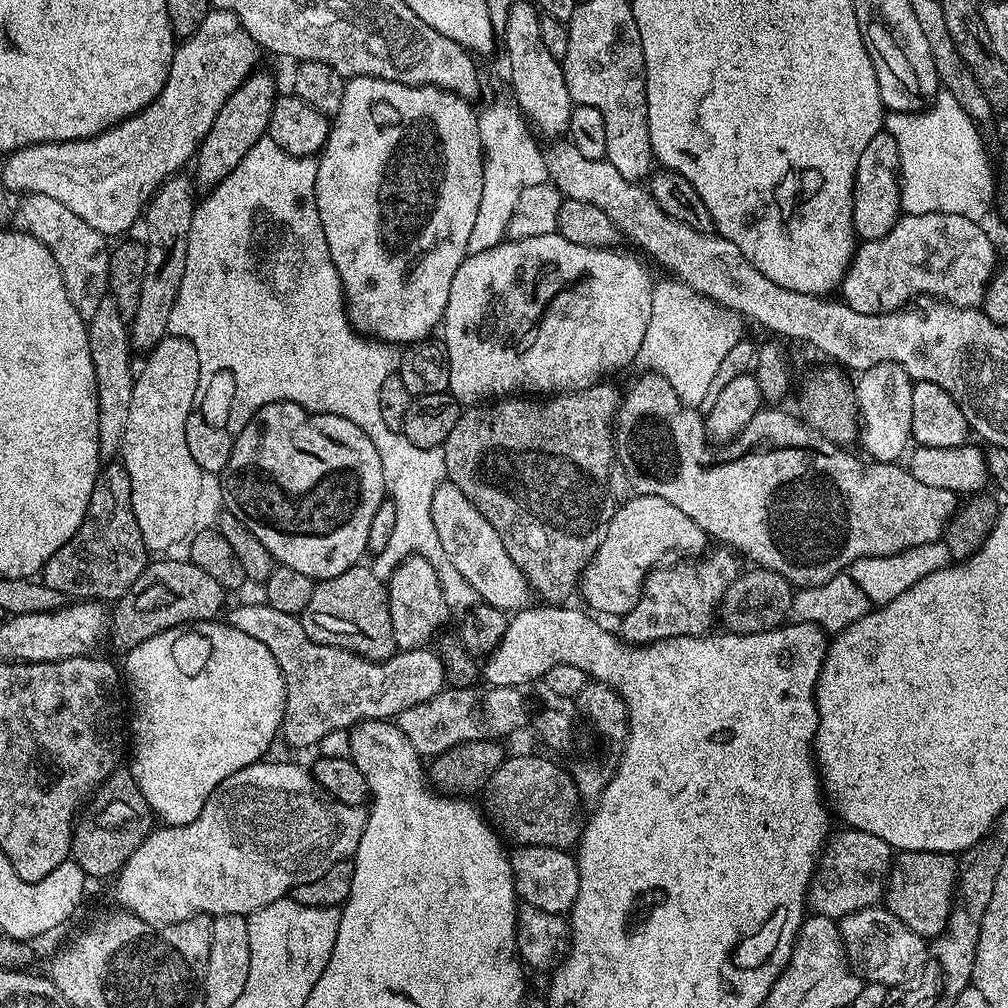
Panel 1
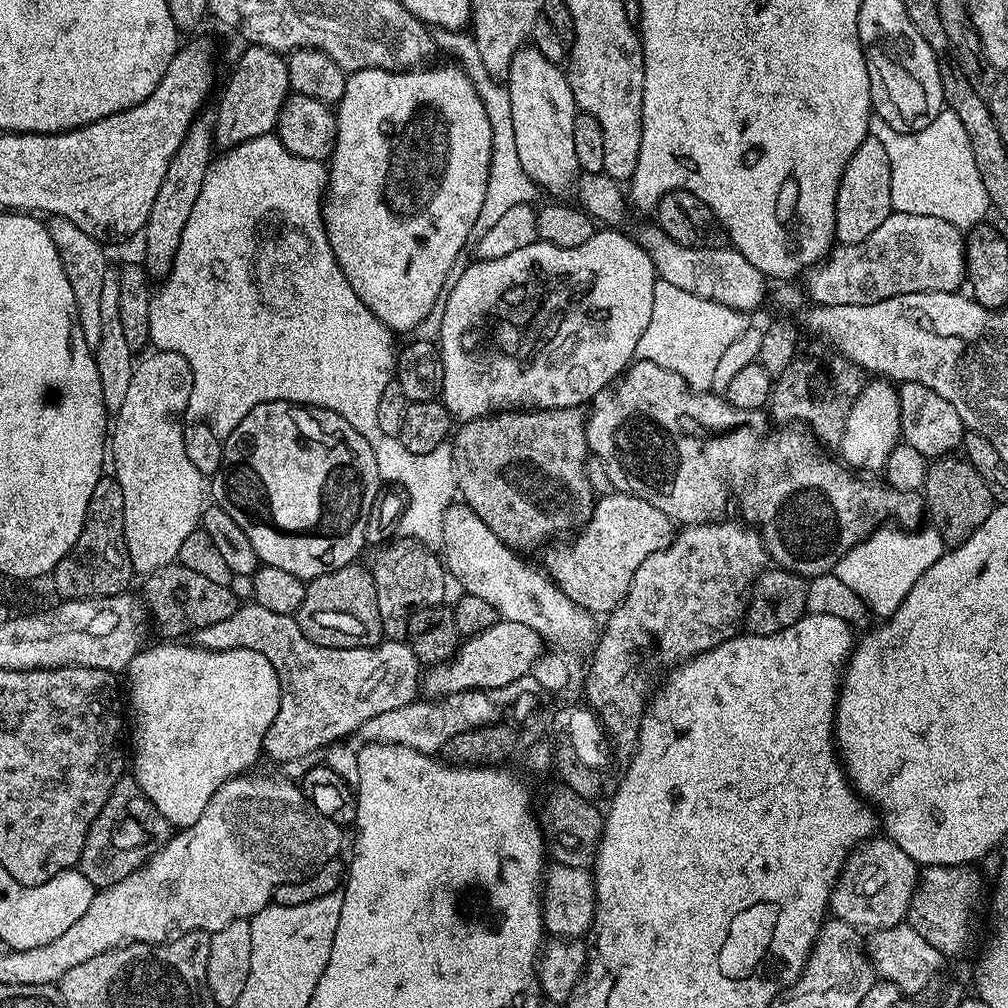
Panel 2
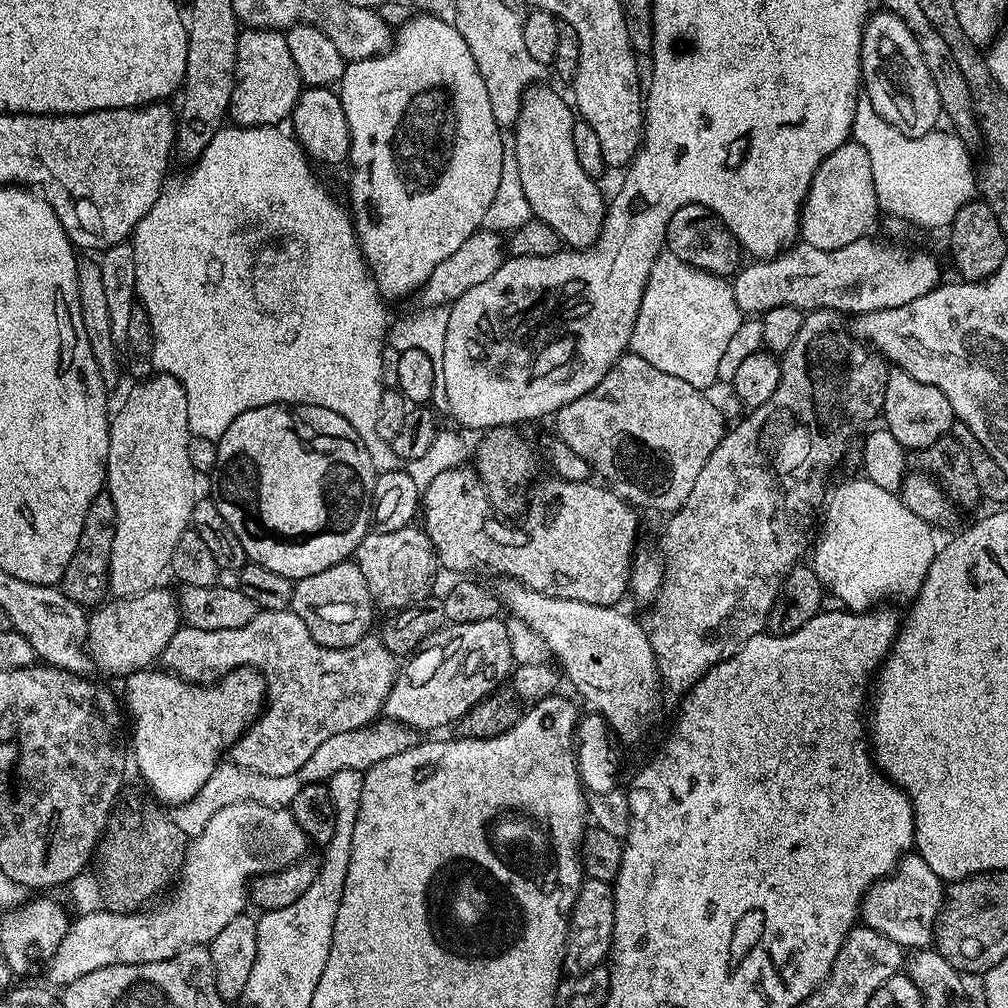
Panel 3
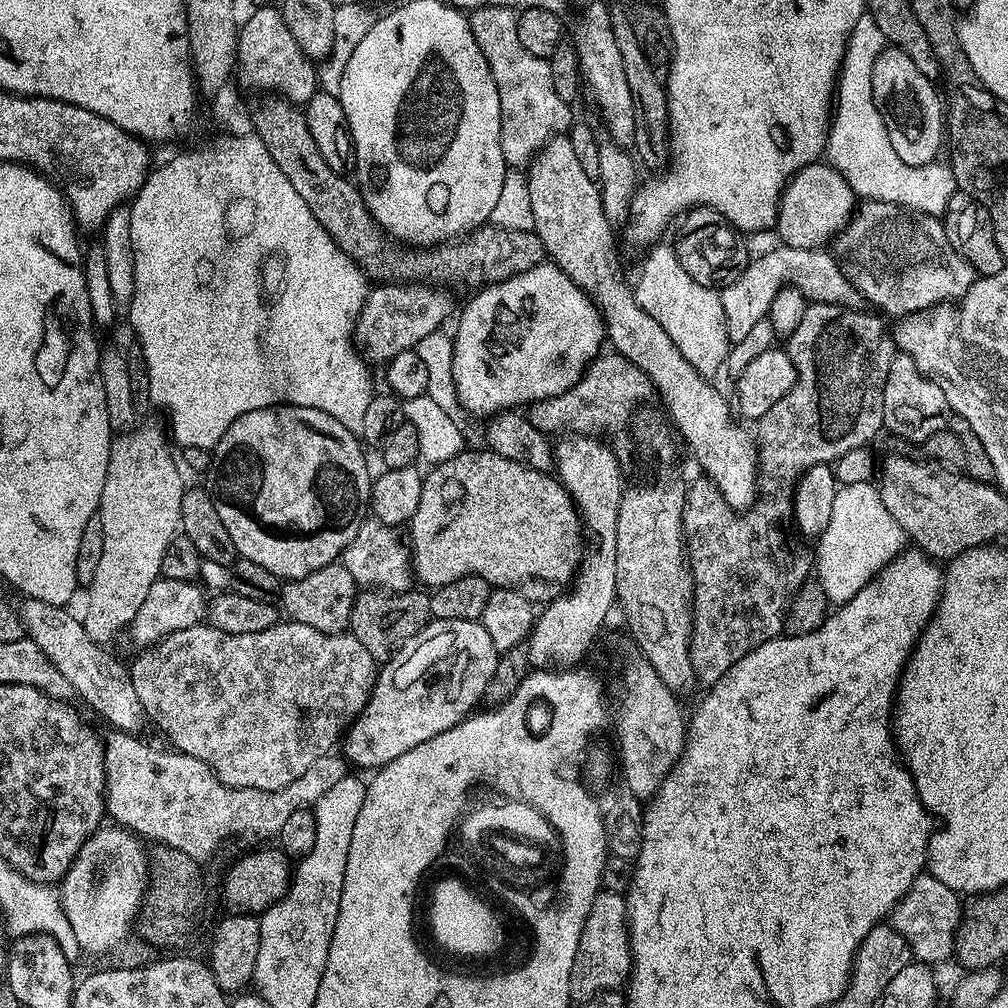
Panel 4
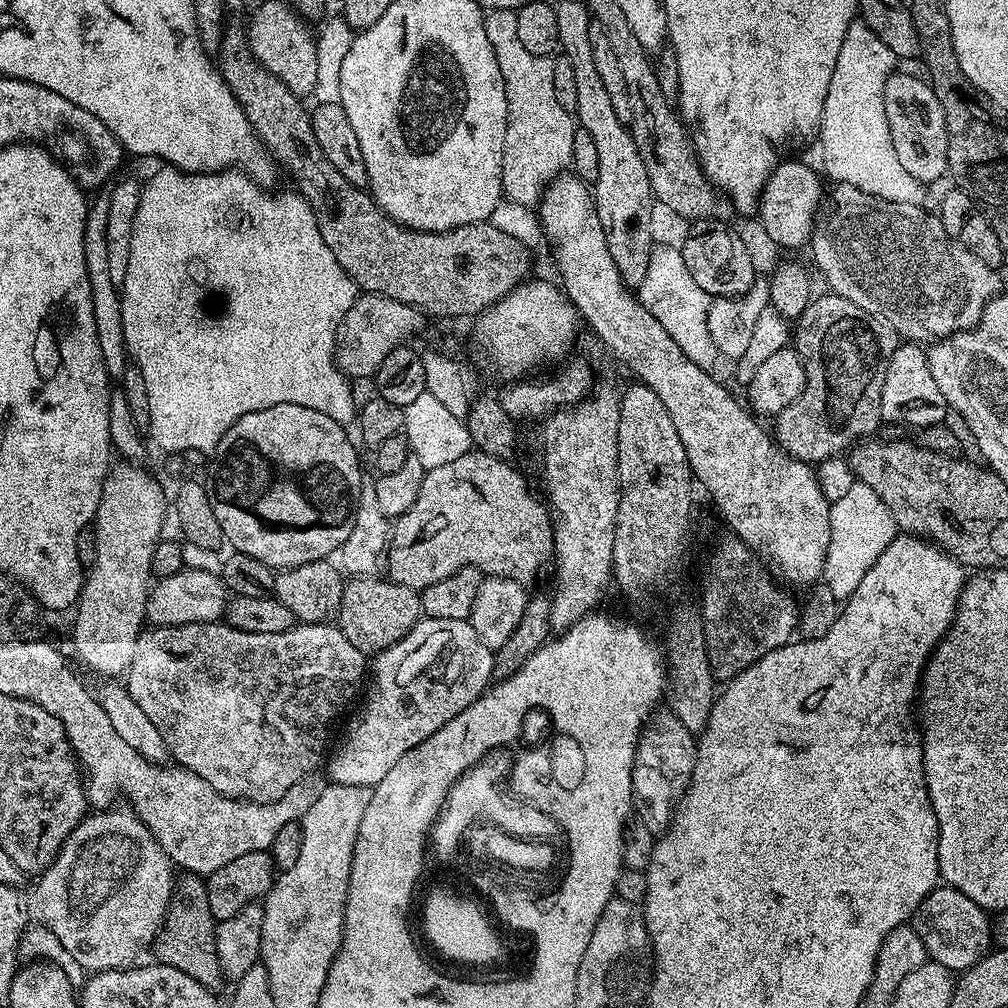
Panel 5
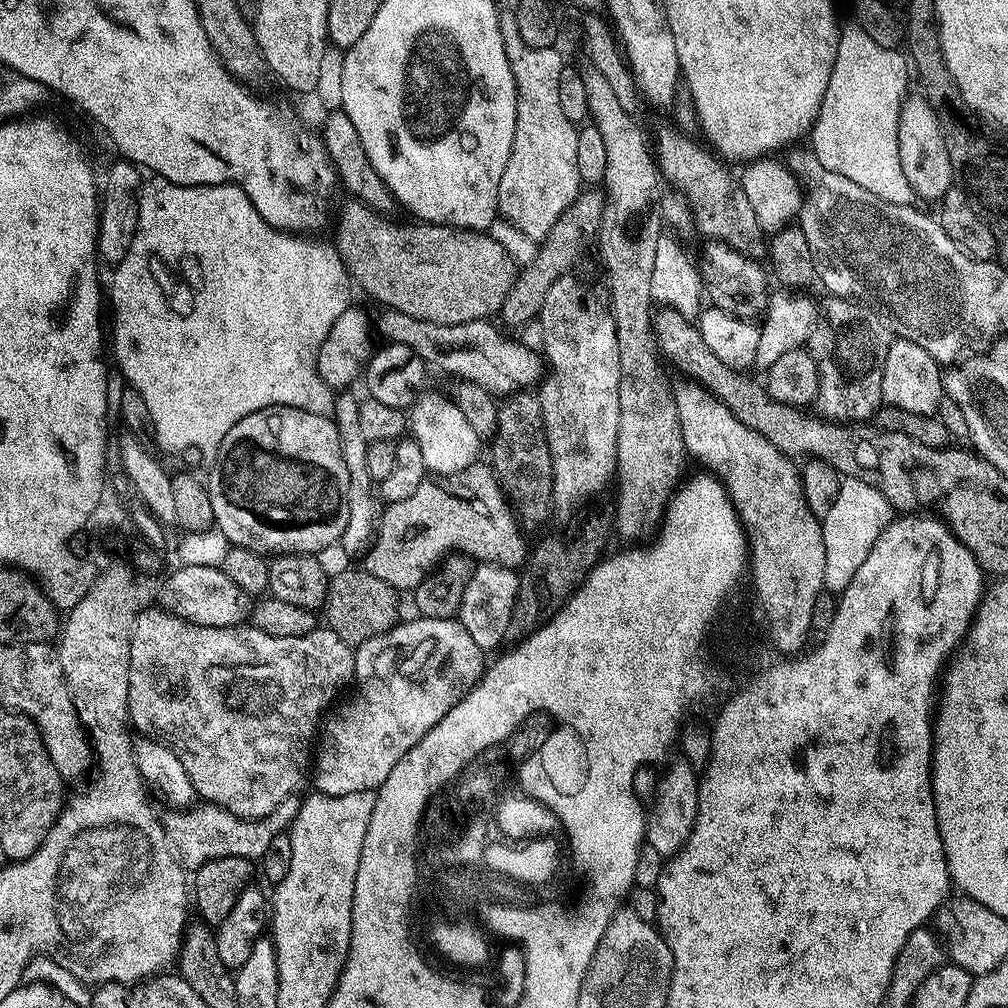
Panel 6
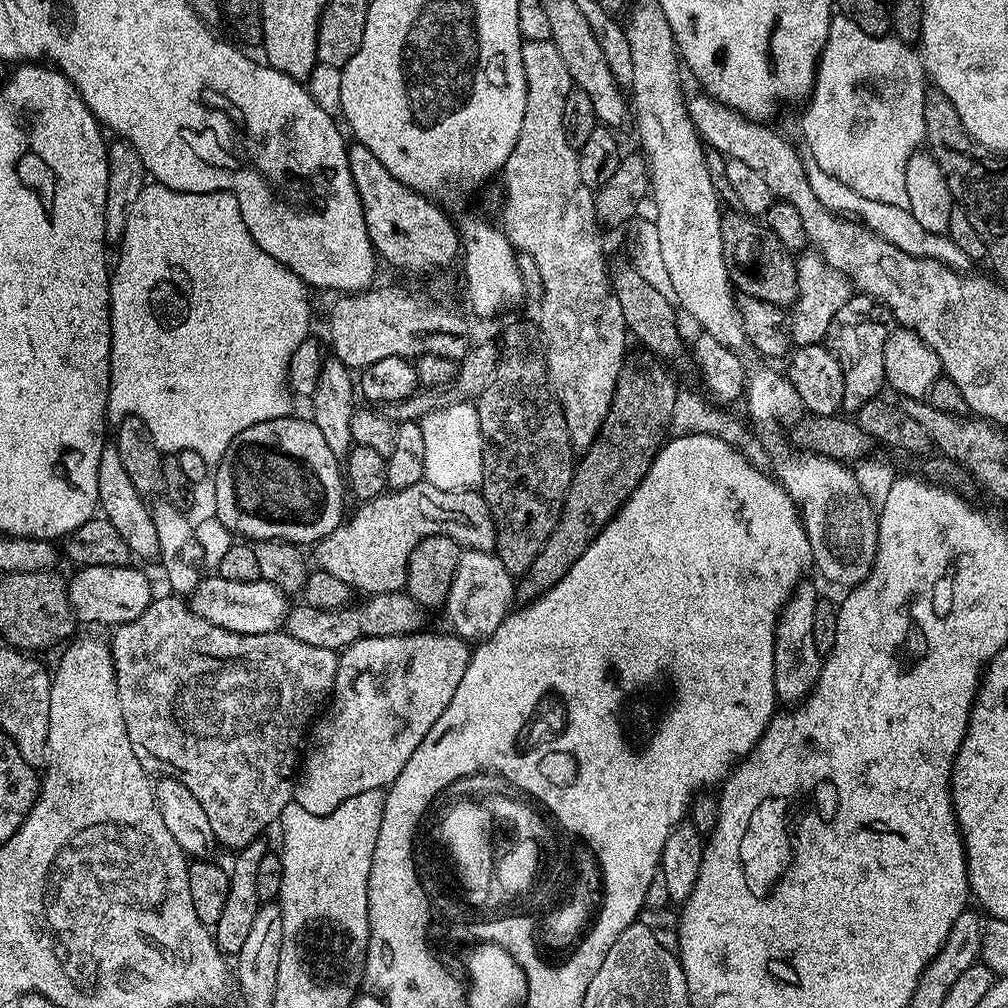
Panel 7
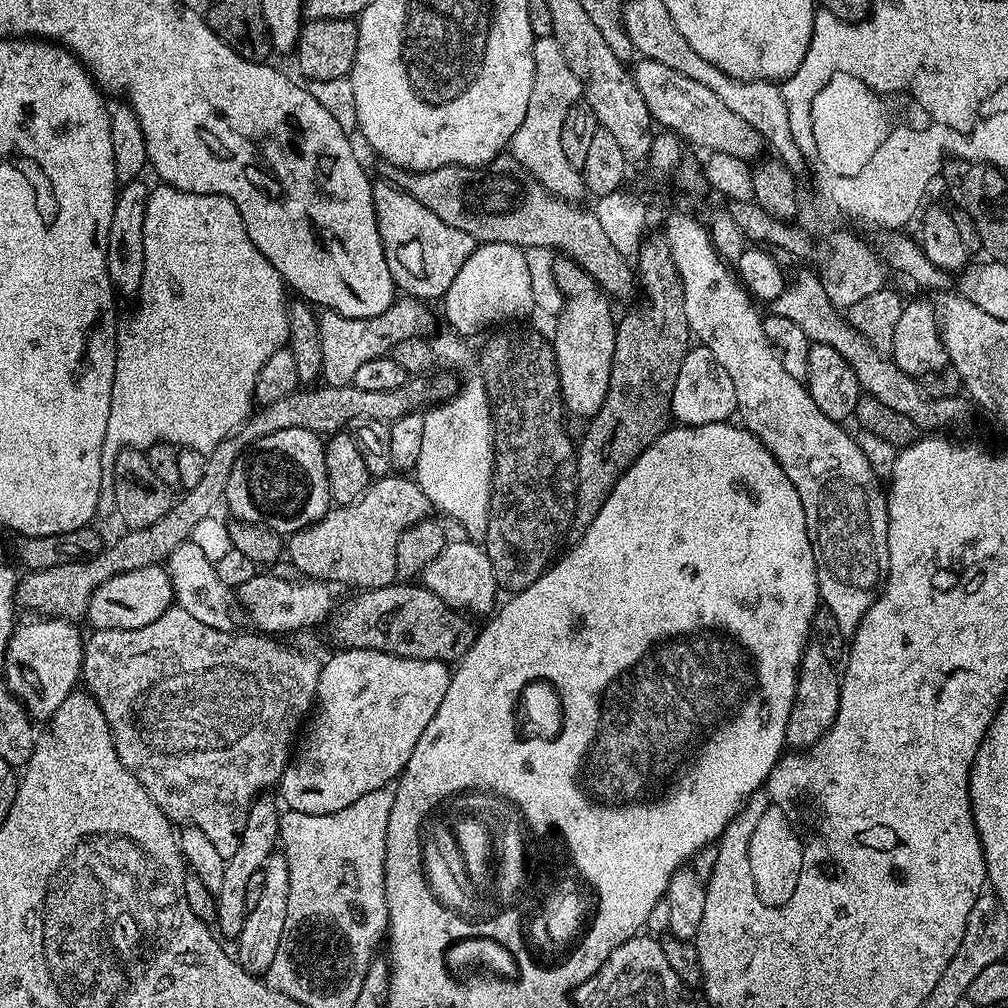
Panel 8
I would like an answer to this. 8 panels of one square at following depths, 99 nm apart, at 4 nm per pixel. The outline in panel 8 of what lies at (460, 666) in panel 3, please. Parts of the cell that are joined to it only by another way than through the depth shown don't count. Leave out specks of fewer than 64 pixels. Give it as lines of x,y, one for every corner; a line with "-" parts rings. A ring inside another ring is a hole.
369,648
336,650
320,665
314,711
278,785
278,792
288,803
285,805
302,814
334,814
358,802
362,794
370,794
370,790
393,783
403,772
406,762
410,762
410,754
414,754
418,738
422,738
426,726
430,726
430,718
438,714
438,706
442,706
442,698
446,698
452,674
453,669
442,660
406,658

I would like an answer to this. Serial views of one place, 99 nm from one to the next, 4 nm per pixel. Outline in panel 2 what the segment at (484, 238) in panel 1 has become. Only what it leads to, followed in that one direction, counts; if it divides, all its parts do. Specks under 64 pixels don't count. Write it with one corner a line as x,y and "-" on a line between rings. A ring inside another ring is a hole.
441,31
438,44
449,48
455,59
459,61
465,72
476,86
476,93
482,98
482,106
486,108
486,118
490,120
492,135
492,157
488,167
488,185
486,186
486,202
482,202
482,210
478,210
478,222
474,222
472,236
479,238
502,219
510,206
518,206
529,199
528,191
533,191
534,185
529,180
526,170
522,170
522,161
518,158
518,145
514,142
514,110
510,110
510,94
507,87
499,79
493,78
482,66
482,58
478,54
478,46
471,35
463,31

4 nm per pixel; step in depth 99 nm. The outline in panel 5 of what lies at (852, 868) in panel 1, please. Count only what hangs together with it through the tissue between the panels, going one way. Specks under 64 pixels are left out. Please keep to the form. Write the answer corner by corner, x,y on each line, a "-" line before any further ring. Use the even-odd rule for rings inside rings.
936,887
920,903
910,924
916,929
918,938
922,938
928,959
946,966
953,974
965,972
970,966
977,964
994,944
989,913
956,888

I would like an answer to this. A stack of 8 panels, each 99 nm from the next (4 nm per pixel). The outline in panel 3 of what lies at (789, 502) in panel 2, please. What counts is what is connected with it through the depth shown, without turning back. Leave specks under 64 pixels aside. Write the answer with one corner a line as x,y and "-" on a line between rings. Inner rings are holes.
625,354
612,365
594,390
582,394
582,398
574,398
574,402
554,413
555,435
581,455
591,465
591,471
600,475
599,479
617,496
637,509
653,508
656,512
671,514
690,498
690,489
706,458
710,458
712,451
720,445
726,431
719,410
704,396
707,395
690,386
690,382
682,382
682,378
674,378
674,374
658,370
658,366
650,366
646,358

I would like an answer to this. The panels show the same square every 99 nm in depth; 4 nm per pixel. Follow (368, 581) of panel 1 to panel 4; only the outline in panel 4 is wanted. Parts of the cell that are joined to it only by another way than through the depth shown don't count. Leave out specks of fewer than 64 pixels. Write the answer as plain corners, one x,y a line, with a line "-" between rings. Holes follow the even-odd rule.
337,562
322,566
322,570
314,570
297,580
287,581
280,589
278,604
289,621
305,624
319,632
340,634
349,627
357,595
356,579
342,562

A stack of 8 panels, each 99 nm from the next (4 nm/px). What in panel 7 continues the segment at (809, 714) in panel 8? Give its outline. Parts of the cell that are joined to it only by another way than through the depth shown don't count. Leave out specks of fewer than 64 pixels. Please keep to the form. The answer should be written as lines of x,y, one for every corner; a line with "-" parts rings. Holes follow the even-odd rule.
801,583
780,612
774,642
774,684
781,705
795,706
812,693
820,677
822,658
814,646
814,610
818,593
812,584

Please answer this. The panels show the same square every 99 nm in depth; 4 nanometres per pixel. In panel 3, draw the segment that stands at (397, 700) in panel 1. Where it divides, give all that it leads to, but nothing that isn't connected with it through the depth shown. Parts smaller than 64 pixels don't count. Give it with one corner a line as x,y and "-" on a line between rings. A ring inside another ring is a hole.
290,610
257,611
246,626
234,626
234,630
198,630
181,626
174,638
170,638
162,664
181,680
201,686
211,685
236,668
249,667
261,672
266,685
266,703
247,732
231,745
230,760
239,768
275,776
294,774
294,770
298,770
302,762
307,762
310,754
314,754
314,750
318,750
318,746
333,734
371,725
381,713
398,671
397,657
375,635
367,635
349,648
322,648
314,642
310,630
306,630
306,622

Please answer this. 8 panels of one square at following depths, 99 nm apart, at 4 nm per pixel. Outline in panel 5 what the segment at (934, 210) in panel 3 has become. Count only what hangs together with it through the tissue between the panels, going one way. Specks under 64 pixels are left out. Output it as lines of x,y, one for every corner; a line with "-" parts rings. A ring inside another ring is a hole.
863,22
850,25
846,30
846,38
842,38
842,50
838,50
838,62
830,78
830,90
824,99
824,113
818,133
820,156
824,159
829,174
833,176
833,181
849,184
866,194
874,194
890,202
923,205
925,185
919,184
914,178
910,178
910,174
906,174
906,170
902,170
898,154
894,154
894,142
890,138
890,126
886,122
884,87
897,68
898,57
878,39
870,26

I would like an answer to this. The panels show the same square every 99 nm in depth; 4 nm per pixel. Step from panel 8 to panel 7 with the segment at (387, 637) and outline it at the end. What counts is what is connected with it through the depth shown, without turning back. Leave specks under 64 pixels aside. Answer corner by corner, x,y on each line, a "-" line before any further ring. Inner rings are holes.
407,591
369,595
365,600
368,600
365,604
352,602
333,610
315,608
300,602
297,608
296,605
289,607
283,631
298,638
298,642
306,642
306,646
322,646
326,650
339,653
363,636
409,636
411,632
419,632
425,627
425,609
418,602
414,602
414,598
410,598

